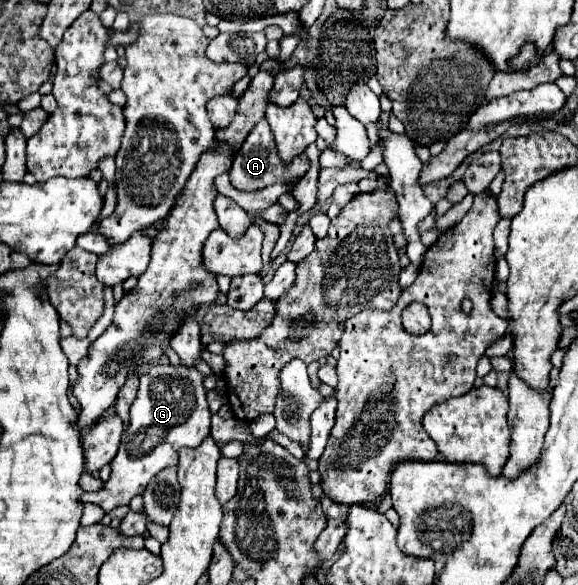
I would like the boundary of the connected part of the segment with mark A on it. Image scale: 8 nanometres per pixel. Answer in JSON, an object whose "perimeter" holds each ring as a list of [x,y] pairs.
{"perimeter":[[[261,120],[251,132],[249,136],[245,138],[243,146],[237,150],[235,158],[233,158],[233,170],[229,172],[231,176],[231,184],[237,188],[237,190],[243,190],[243,192],[253,192],[253,190],[261,190],[261,188],[267,188],[271,184],[291,184],[291,182],[299,182],[307,170],[309,170],[311,162],[305,154],[299,154],[295,156],[289,164],[281,162],[279,154],[277,154],[277,146],[275,146],[275,136],[269,128],[269,124],[265,120]]]}

